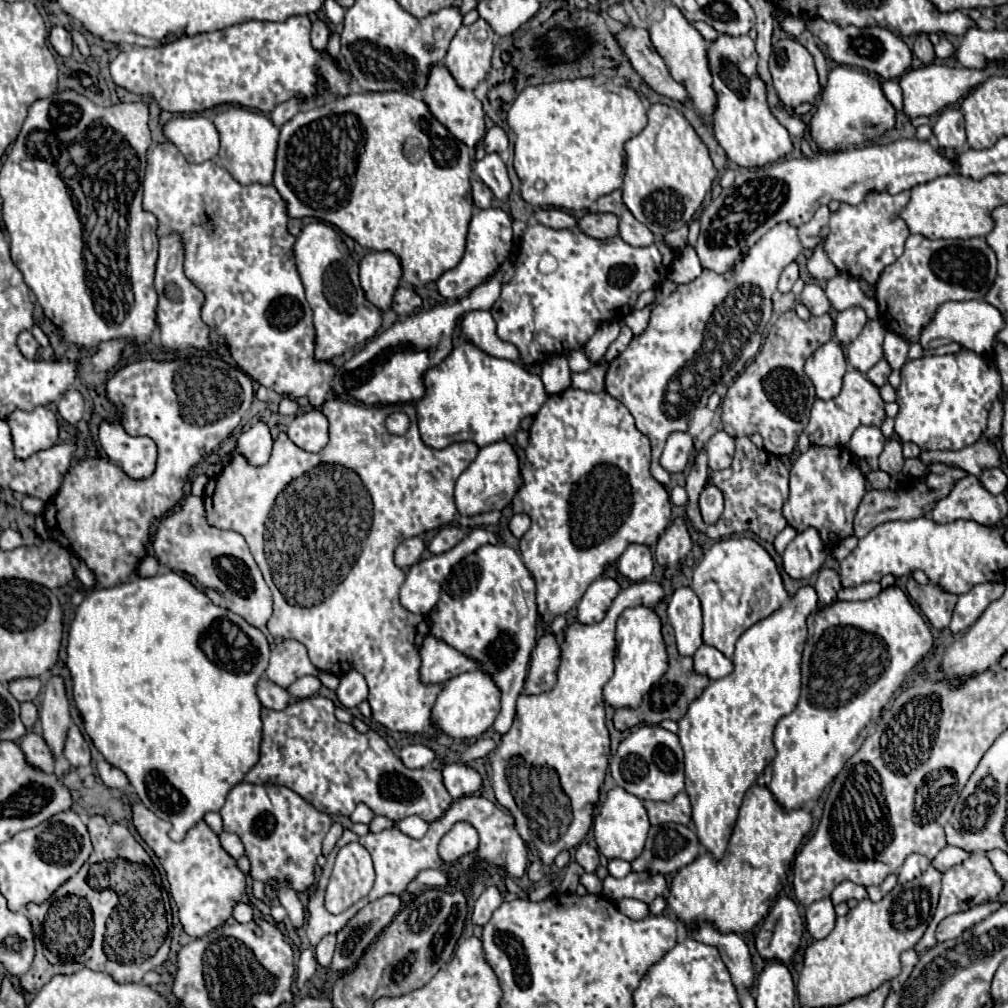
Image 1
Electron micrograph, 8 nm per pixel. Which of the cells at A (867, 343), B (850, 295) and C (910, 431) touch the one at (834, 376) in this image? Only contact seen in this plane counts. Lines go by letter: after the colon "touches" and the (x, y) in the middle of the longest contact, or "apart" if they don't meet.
A: touches (845, 358)
B: apart
C: apart

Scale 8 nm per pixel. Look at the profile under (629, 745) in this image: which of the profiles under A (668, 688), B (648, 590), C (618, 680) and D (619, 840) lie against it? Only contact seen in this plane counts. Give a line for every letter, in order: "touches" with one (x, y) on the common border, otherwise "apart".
A: touches (645, 723)
B: touches (607, 765)
C: apart
D: touches (627, 791)

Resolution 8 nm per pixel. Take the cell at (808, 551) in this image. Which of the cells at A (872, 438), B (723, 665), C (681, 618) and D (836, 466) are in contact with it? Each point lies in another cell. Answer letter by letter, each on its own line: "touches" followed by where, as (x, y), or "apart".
A: apart
B: apart
C: apart
D: touches (819, 535)

